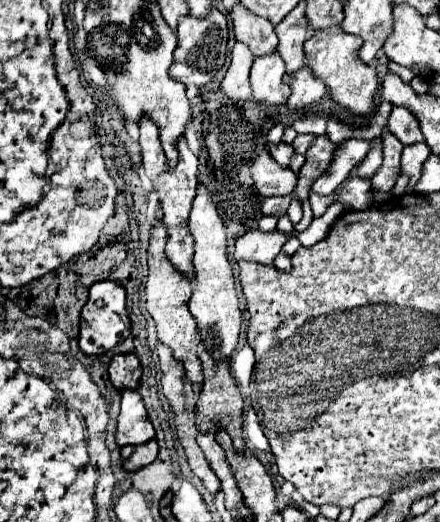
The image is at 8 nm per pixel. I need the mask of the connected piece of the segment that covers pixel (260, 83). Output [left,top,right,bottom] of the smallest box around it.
[250,53,290,105]

